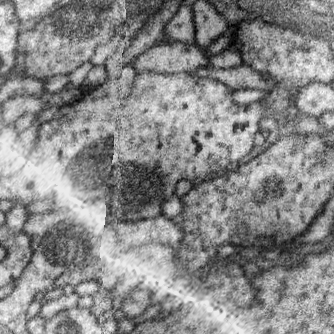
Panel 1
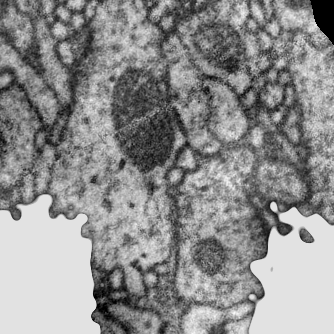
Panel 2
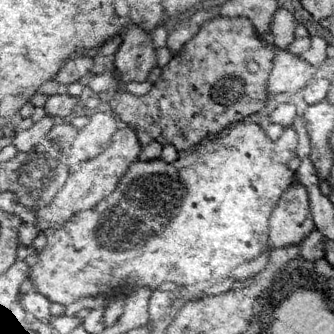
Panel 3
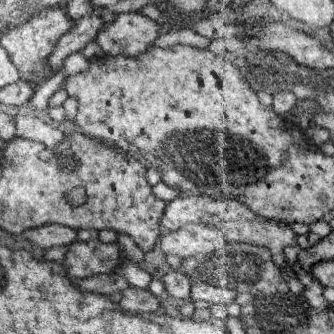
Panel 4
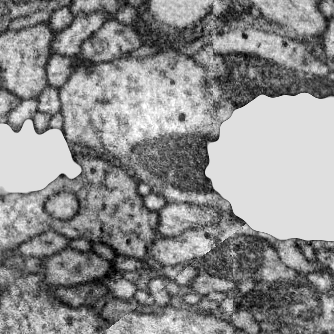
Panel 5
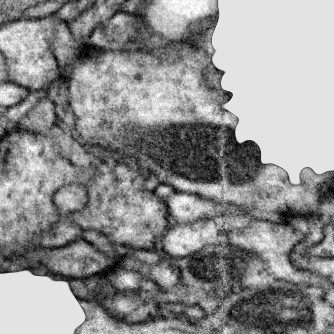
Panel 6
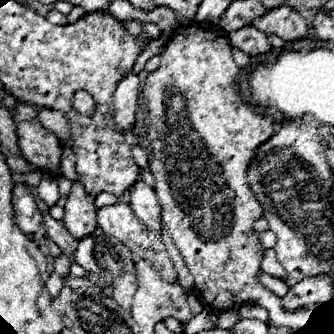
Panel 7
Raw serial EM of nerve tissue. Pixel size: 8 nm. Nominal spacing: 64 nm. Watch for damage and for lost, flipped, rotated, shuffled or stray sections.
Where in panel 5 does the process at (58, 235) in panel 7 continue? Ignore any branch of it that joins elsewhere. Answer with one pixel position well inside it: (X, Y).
(203, 284)

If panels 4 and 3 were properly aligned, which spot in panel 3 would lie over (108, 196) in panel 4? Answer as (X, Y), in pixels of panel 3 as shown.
(179, 102)

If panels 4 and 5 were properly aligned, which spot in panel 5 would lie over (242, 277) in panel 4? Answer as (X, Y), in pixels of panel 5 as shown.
(252, 268)

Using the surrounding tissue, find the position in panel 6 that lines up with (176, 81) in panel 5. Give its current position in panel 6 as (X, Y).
(186, 72)

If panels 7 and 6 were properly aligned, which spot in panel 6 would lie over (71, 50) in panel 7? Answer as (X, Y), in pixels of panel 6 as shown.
(16, 182)

